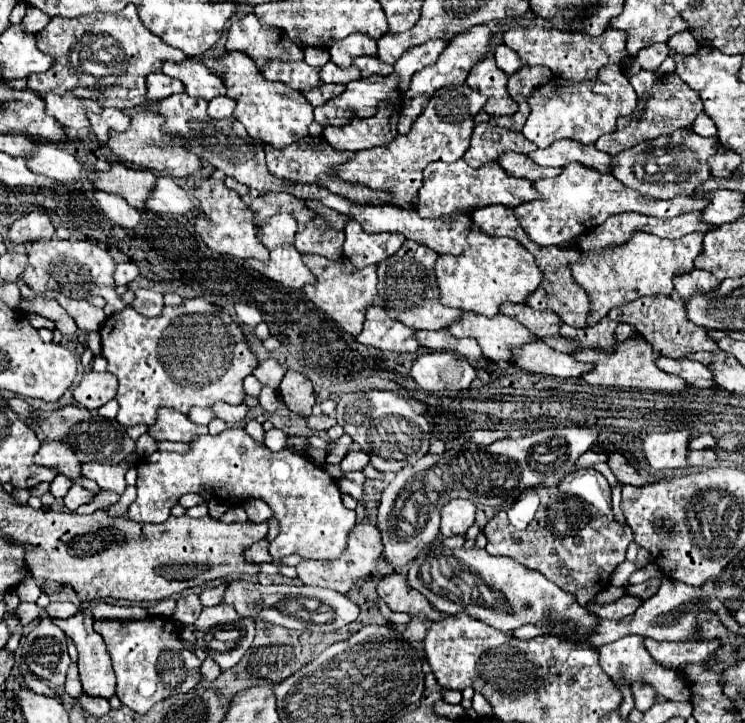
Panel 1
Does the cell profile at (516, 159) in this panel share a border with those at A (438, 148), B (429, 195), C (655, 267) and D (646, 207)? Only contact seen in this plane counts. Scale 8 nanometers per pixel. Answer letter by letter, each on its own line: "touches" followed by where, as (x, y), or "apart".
A: apart
B: touches (511, 176)
C: apart
D: touches (548, 177)

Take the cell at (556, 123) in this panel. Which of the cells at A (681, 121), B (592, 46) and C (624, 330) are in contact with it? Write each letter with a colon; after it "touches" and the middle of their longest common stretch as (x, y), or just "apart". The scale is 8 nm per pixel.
A: touches (615, 127)
B: touches (577, 80)
C: apart

